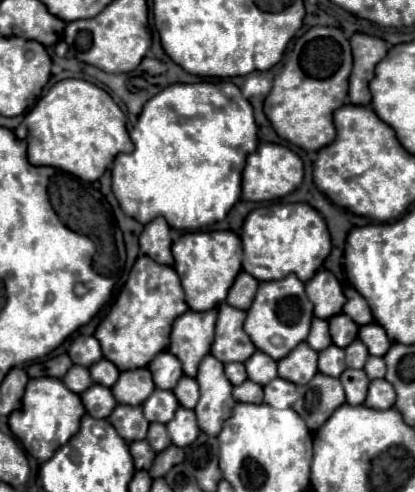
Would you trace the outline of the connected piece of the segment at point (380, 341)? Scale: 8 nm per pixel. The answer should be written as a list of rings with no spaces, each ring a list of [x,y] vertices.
[[[369,323],[369,325],[361,327],[359,329],[359,339],[367,345],[369,353],[377,355],[377,357],[383,357],[391,347],[391,339],[385,335],[385,329],[377,323]]]

